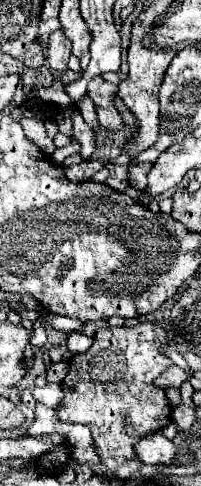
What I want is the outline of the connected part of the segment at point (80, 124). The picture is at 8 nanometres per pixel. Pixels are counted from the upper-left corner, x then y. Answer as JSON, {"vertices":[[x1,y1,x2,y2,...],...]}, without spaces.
{"vertices":[[72,112,72,126,75,131,75,139,81,143,81,155,83,159,89,159,95,151,95,133,87,125,79,112]]}

